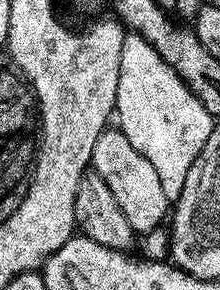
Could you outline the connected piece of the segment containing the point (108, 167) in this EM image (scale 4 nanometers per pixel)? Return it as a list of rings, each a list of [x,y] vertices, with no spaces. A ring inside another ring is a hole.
[[[107,129],[96,137],[90,167],[97,175],[104,177],[104,185],[112,189],[116,205],[120,205],[124,217],[128,217],[128,225],[132,225],[135,233],[150,231],[167,218],[168,201],[164,197],[164,188],[160,186],[160,176],[156,169],[152,169],[148,157],[141,155],[120,129]]]

